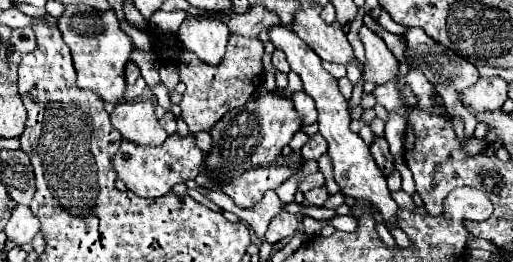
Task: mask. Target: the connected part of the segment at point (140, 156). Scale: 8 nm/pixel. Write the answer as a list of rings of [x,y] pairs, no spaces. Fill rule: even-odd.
[[[189,133],[187,137],[169,135],[167,141],[159,147],[141,147],[131,141],[123,141],[119,153],[113,157],[115,169],[119,179],[127,183],[127,189],[131,189],[139,197],[161,197],[167,195],[173,185],[185,183],[189,179],[195,179],[201,173],[203,165],[203,151],[195,145],[195,137]]]

